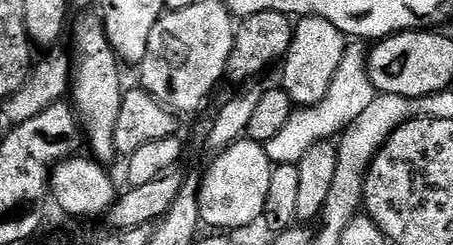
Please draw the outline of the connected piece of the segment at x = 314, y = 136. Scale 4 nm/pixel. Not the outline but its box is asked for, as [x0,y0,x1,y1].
[264,41,377,165]

